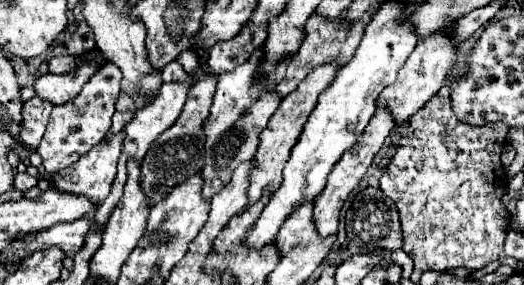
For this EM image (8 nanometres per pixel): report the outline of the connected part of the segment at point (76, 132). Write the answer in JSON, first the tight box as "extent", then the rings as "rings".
{"extent":[36,64,122,174],"rings":[[[104,64],[82,88],[82,92],[60,106],[54,106],[46,134],[36,148],[36,152],[42,156],[42,166],[46,168],[48,174],[58,172],[70,164],[74,164],[82,154],[86,154],[90,148],[94,148],[106,134],[106,130],[112,124],[112,114],[116,112],[114,104],[120,96],[120,80],[122,72],[116,64]]]}

